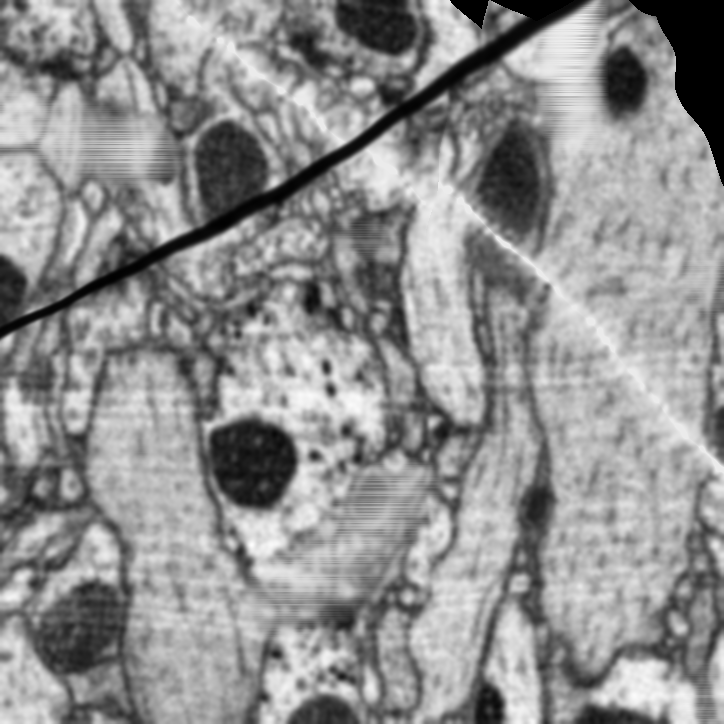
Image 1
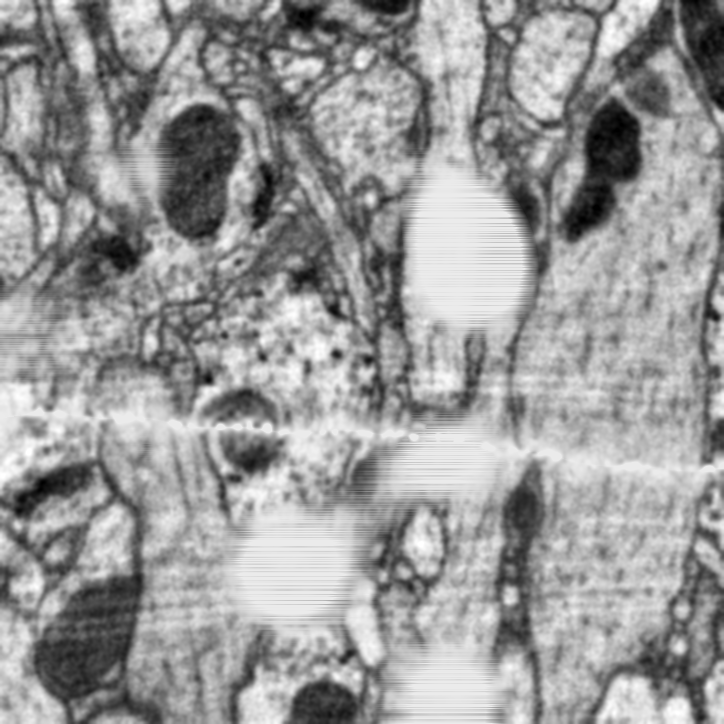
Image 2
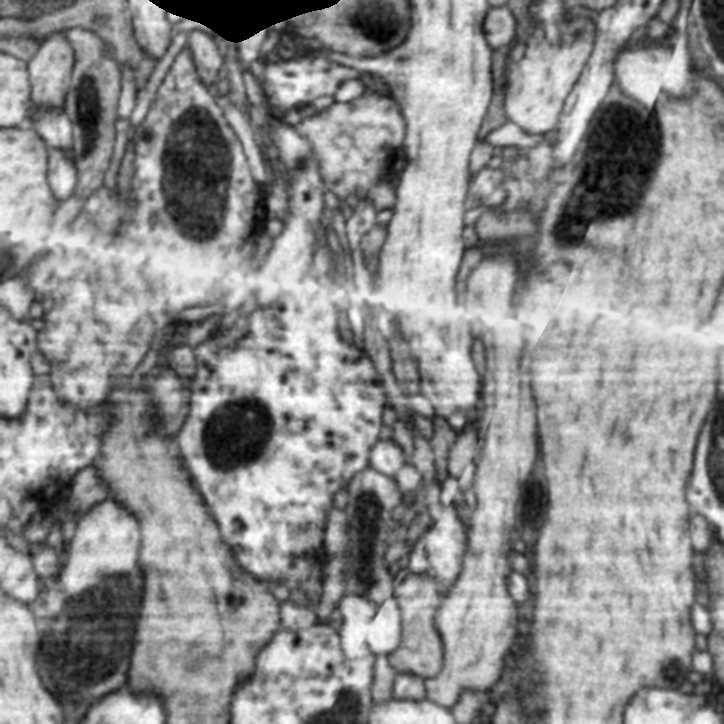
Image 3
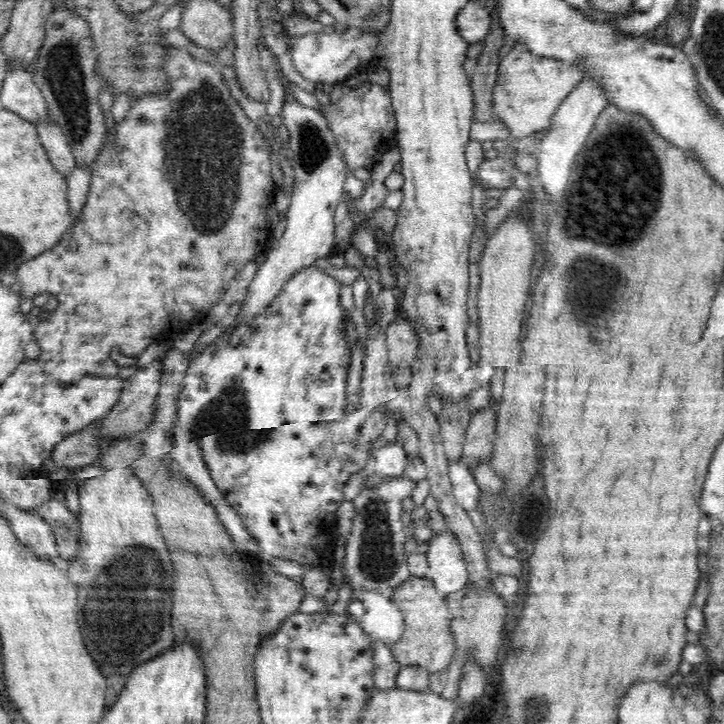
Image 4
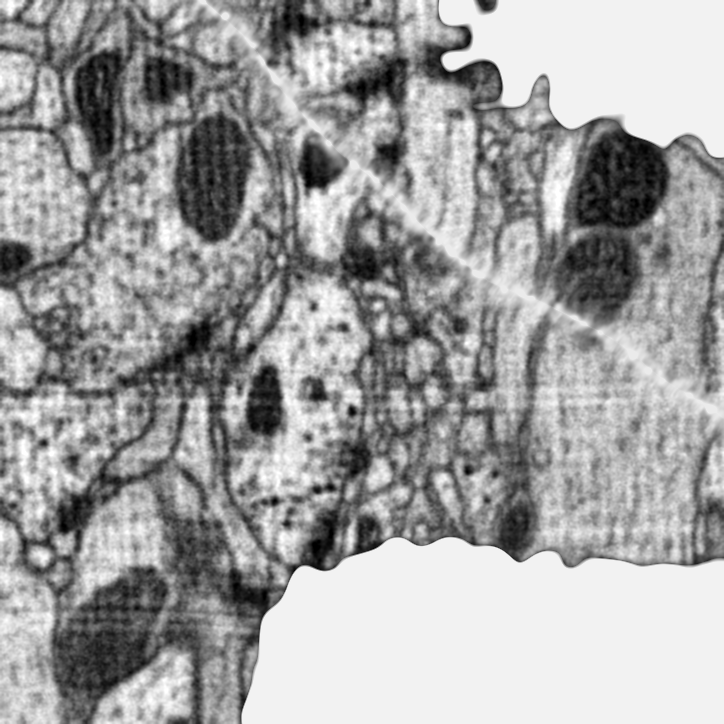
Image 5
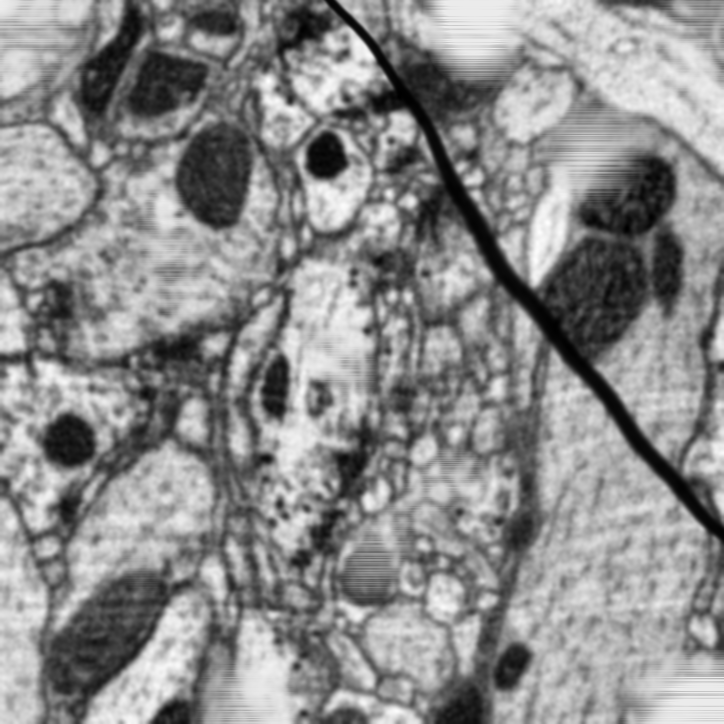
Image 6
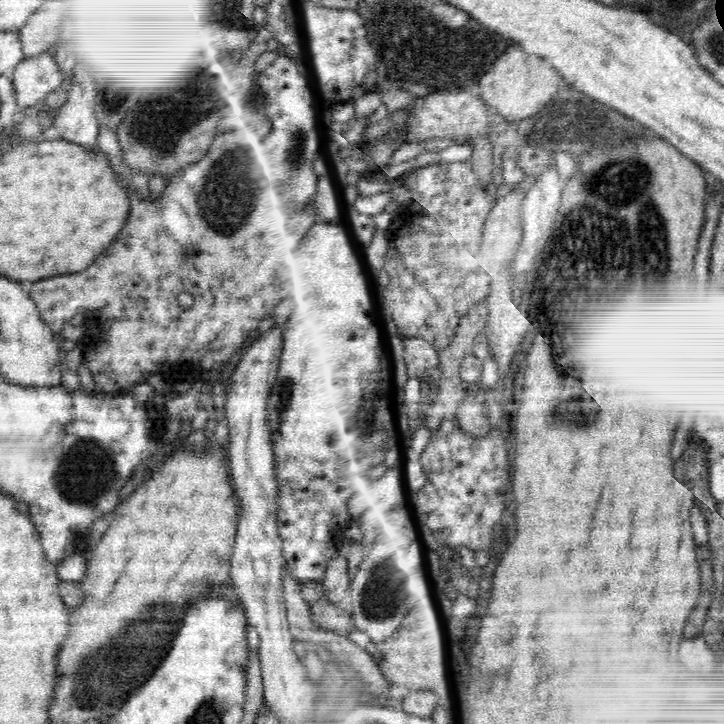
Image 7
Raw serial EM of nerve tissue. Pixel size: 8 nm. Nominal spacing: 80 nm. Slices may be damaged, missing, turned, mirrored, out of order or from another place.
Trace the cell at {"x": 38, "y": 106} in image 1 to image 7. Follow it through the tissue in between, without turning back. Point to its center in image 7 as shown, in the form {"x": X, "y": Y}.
{"x": 35, "y": 78}

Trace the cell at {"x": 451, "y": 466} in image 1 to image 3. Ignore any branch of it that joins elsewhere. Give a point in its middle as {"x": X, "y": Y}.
{"x": 464, "y": 455}

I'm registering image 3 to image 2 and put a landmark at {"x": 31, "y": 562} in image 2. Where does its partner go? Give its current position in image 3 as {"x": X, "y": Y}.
{"x": 22, "y": 567}

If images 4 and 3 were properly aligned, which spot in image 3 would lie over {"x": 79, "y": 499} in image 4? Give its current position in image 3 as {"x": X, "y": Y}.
{"x": 71, "y": 533}

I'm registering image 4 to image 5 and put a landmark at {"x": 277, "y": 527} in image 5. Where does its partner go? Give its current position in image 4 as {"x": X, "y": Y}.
{"x": 272, "y": 518}

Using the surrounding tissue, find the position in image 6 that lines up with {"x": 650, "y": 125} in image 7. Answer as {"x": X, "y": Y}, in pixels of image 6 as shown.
{"x": 668, "y": 131}

